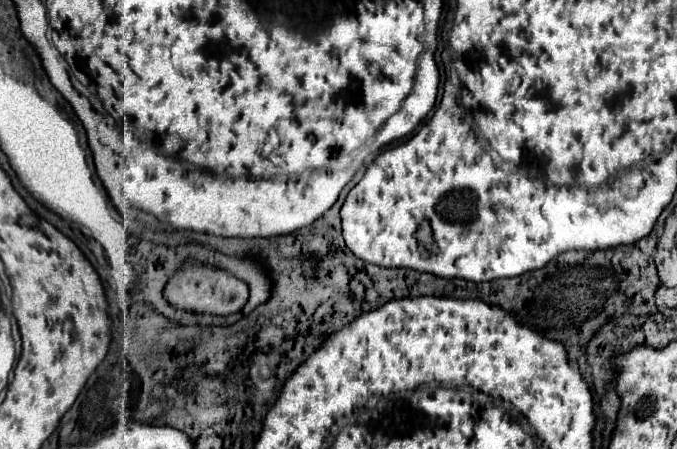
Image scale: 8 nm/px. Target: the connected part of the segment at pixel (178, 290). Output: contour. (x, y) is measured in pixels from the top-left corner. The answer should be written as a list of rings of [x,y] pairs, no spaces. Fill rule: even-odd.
[[[186,263],[180,273],[176,273],[170,283],[166,285],[164,291],[166,299],[180,309],[188,311],[198,311],[198,313],[216,313],[216,315],[228,315],[228,313],[238,313],[248,301],[248,285],[226,271],[204,267],[204,265],[194,265]]]

